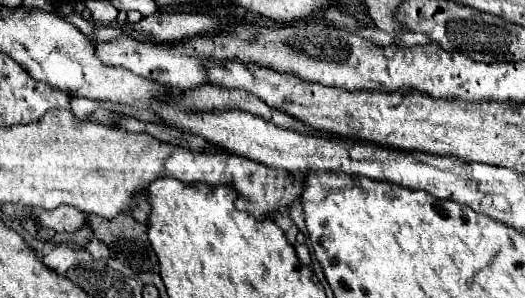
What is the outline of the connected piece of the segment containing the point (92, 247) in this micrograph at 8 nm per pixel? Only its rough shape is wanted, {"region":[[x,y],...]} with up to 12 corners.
{"region":[[98,239],[86,245],[88,253],[94,259],[110,257],[108,247]]}

